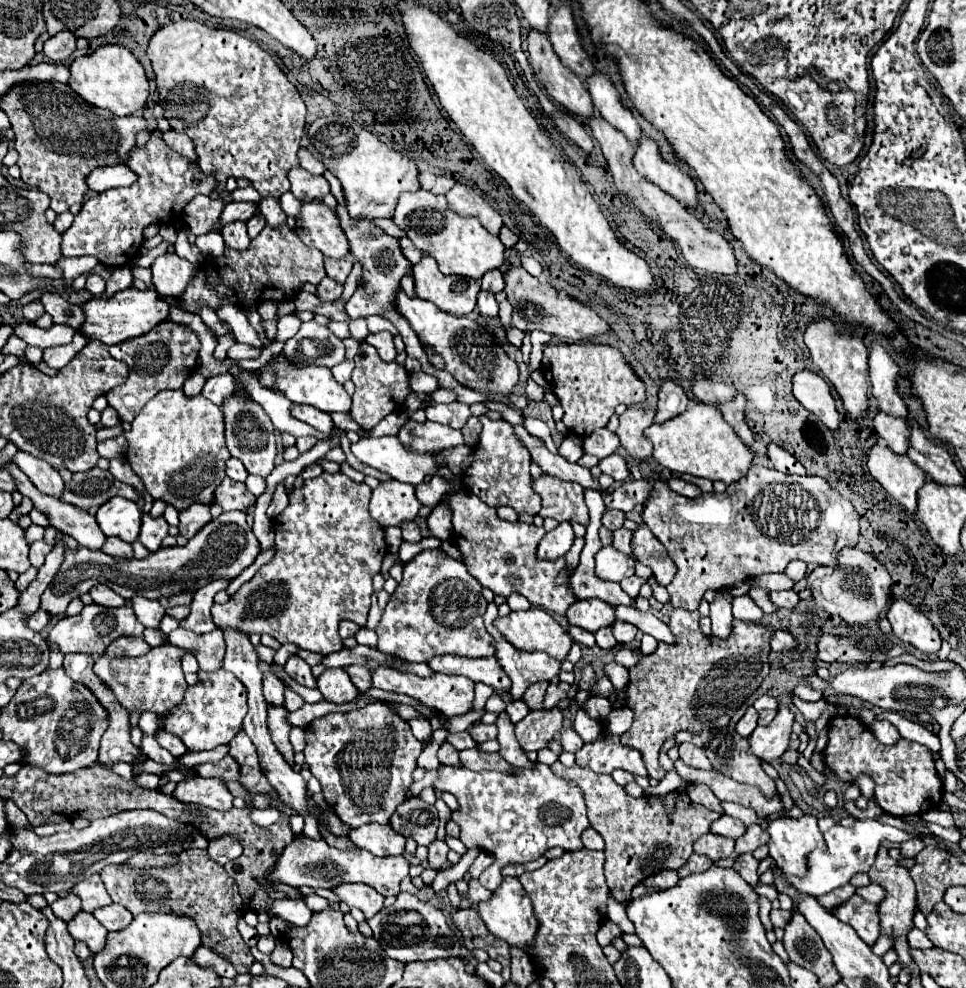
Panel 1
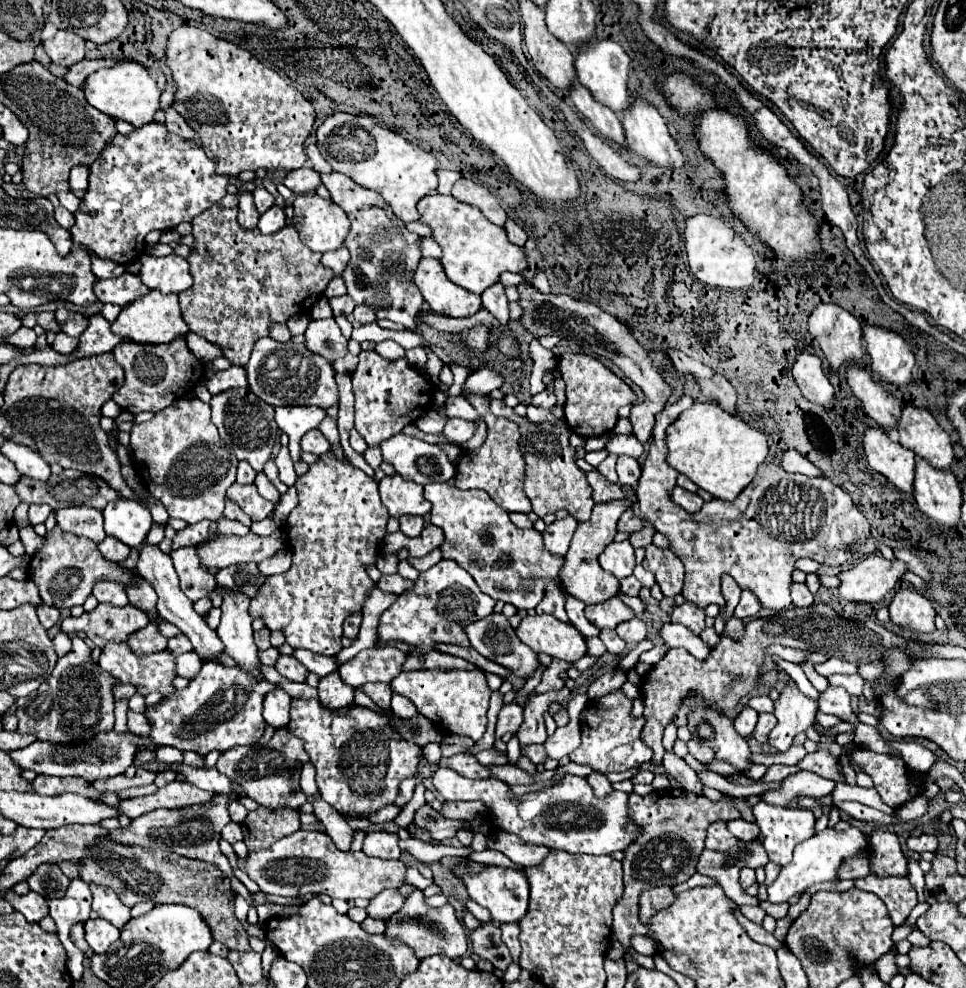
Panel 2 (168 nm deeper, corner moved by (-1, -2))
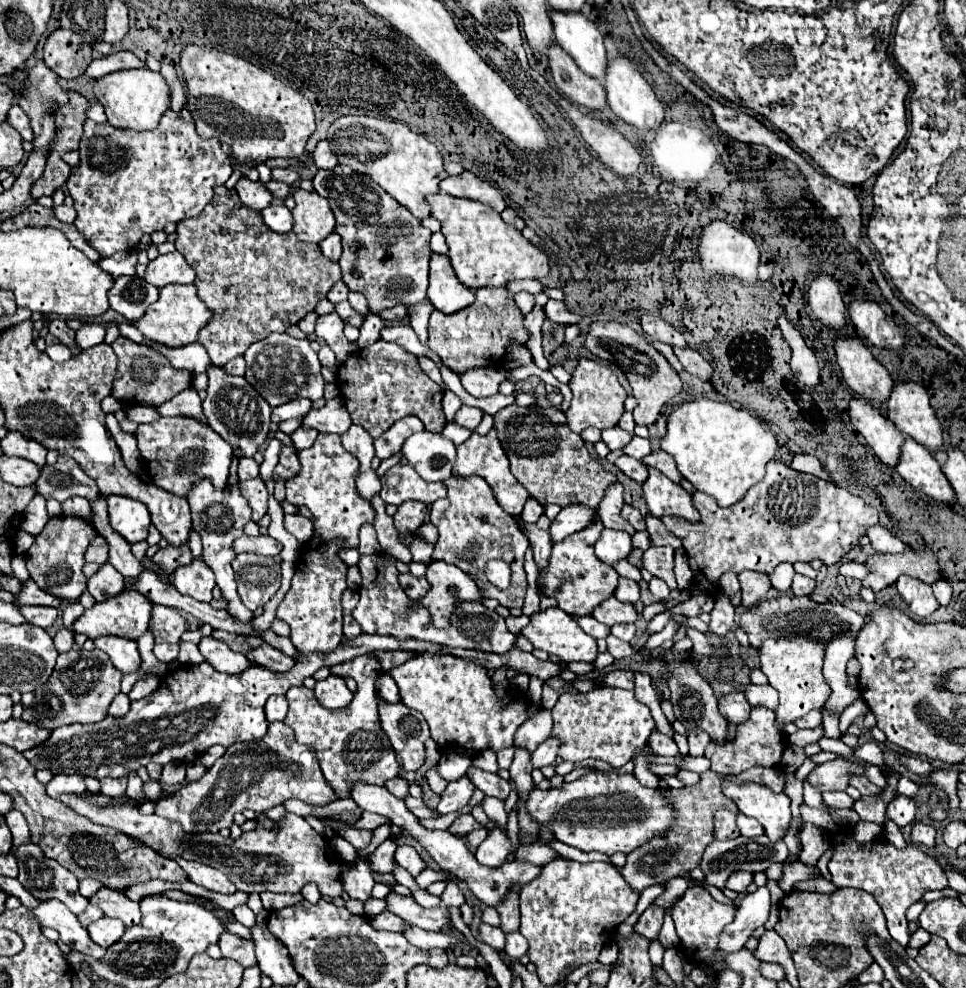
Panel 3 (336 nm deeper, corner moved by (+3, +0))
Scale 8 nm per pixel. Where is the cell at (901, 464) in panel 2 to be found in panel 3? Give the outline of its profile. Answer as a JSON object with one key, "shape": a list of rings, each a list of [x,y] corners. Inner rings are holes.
{"shape":[[[852,399],[848,415],[856,431],[866,439],[868,447],[874,449],[876,457],[894,469],[900,461],[904,435],[894,429],[894,425],[890,425],[890,421],[886,421],[886,417],[868,401]]]}

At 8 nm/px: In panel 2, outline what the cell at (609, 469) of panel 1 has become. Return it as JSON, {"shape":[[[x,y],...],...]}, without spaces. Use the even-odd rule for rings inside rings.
{"shape":[[[622,455],[618,459],[616,471],[618,471],[618,481],[622,485],[636,485],[642,475],[642,467],[638,465],[638,461],[634,457],[626,457],[626,455]]]}

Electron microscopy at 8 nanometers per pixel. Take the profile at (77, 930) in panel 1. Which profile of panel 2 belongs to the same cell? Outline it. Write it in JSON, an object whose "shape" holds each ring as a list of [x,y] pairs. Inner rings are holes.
{"shape":[[[90,919],[86,921],[86,941],[94,953],[104,953],[108,947],[118,941],[120,929],[116,929],[106,919]]]}

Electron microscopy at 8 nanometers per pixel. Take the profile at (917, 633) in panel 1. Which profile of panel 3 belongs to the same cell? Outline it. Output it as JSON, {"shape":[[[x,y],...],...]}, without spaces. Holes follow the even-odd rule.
{"shape":[[[900,577],[896,581],[896,587],[900,597],[908,605],[910,613],[916,615],[918,619],[926,619],[934,609],[938,609],[938,601],[926,583],[912,577]]]}

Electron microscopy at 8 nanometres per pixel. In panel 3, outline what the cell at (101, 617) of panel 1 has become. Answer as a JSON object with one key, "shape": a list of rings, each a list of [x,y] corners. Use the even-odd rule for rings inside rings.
{"shape":[[[122,591],[118,597],[112,597],[110,601],[94,603],[90,609],[86,609],[82,613],[82,617],[78,617],[74,621],[72,627],[74,627],[76,633],[84,633],[88,639],[98,639],[98,637],[104,637],[104,635],[138,639],[148,629],[150,611],[152,611],[152,603],[142,593],[138,593],[138,591]]]}

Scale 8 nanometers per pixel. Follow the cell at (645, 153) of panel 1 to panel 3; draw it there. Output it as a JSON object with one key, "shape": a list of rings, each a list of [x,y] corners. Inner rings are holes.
{"shape":[[[618,57],[608,63],[606,71],[606,93],[608,93],[608,105],[616,113],[618,119],[624,123],[636,127],[636,129],[652,129],[656,131],[660,123],[664,121],[664,107],[656,99],[652,87],[646,83],[646,79],[636,71],[634,63],[630,63],[626,57]]]}

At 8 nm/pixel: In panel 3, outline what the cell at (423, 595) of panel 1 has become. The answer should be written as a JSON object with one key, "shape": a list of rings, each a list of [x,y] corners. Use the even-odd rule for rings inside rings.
{"shape":[[[432,561],[426,579],[430,581],[430,591],[422,599],[412,601],[414,605],[410,605],[410,609],[424,605],[436,629],[448,629],[452,625],[452,615],[456,613],[458,603],[484,601],[484,595],[472,577],[446,561]]]}

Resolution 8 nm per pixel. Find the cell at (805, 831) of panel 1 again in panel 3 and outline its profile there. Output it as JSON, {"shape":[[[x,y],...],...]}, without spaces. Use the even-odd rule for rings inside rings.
{"shape":[[[724,783],[726,797],[730,797],[740,813],[754,817],[766,831],[770,841],[782,841],[790,829],[790,797],[784,793],[774,793],[756,783]]]}

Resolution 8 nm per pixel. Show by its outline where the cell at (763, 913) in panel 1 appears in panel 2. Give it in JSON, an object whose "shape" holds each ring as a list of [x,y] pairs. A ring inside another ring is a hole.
{"shape":[[[738,843],[730,851],[704,849],[698,861],[698,873],[722,883],[724,895],[736,905],[758,905],[758,897],[750,897],[738,885],[738,873],[742,867],[758,869],[768,863],[766,849],[762,843]]]}

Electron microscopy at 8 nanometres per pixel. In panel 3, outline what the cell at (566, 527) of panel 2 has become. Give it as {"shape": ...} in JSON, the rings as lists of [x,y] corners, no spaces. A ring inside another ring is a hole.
{"shape":[[[570,505],[570,507],[564,507],[556,519],[552,521],[548,533],[550,533],[550,539],[552,543],[558,543],[562,541],[564,537],[568,537],[570,533],[578,531],[578,529],[584,529],[592,519],[596,517],[596,509],[586,509],[584,505]]]}

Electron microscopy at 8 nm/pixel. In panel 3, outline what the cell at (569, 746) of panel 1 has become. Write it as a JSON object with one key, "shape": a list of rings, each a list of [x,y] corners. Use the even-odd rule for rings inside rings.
{"shape":[[[554,737],[554,739],[546,739],[544,743],[538,745],[538,749],[532,753],[532,765],[536,769],[544,767],[544,765],[554,765],[554,759],[558,755],[558,745],[560,741]]]}

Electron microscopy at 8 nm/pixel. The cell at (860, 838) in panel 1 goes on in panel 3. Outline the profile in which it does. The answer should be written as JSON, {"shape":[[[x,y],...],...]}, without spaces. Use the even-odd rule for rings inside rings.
{"shape":[[[766,885],[758,887],[754,893],[748,893],[740,901],[734,921],[726,925],[722,931],[720,937],[722,949],[726,949],[726,953],[742,949],[752,931],[768,921],[768,911],[770,911],[770,889]]]}

